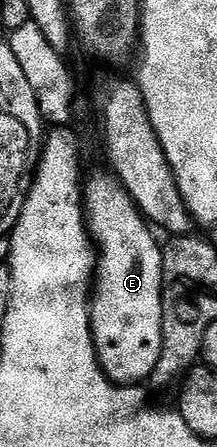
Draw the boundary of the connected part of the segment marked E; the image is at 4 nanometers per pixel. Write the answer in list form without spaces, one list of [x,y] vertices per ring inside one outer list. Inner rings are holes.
[[[112,173],[97,174],[83,186],[83,205],[89,236],[96,254],[95,285],[91,290],[89,322],[93,325],[93,343],[105,375],[122,386],[141,384],[152,375],[163,344],[163,260],[162,247],[153,239],[154,231],[144,214],[133,203]]]

